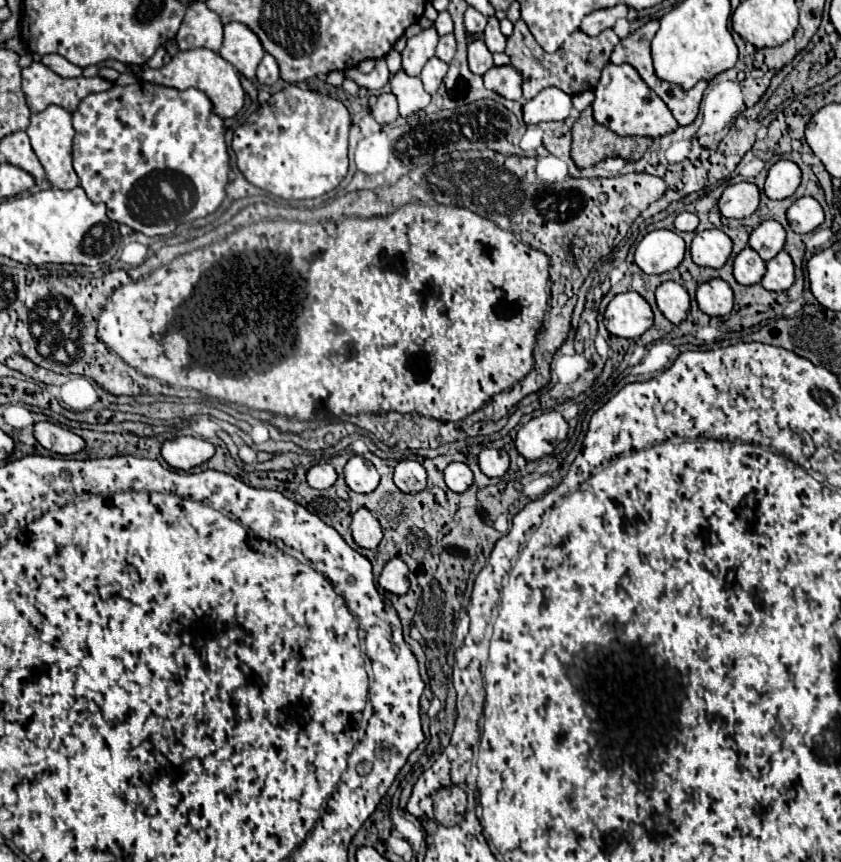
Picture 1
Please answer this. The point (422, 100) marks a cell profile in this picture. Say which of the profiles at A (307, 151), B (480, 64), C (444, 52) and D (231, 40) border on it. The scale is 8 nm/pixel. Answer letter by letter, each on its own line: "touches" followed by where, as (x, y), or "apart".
A: apart
B: apart
C: apart
D: apart

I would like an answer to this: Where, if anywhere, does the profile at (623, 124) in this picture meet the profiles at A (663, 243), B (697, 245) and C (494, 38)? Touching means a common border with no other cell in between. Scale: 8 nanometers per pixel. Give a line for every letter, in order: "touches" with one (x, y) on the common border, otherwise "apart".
A: apart
B: apart
C: apart

